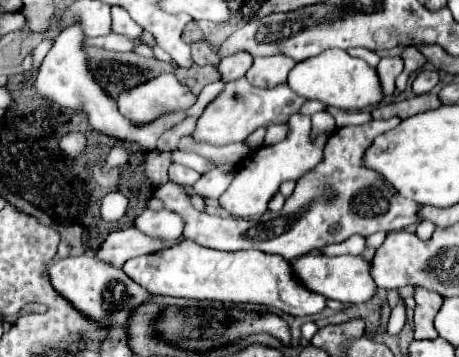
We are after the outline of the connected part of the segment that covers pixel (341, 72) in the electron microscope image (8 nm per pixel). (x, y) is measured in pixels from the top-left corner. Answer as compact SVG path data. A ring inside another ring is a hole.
M324 51L314 59L296 63L294 71L290 71L288 85L292 91L296 91L306 99L320 99L330 107L344 109L344 111L370 109L384 99L376 69L358 57L350 57L346 51Z

